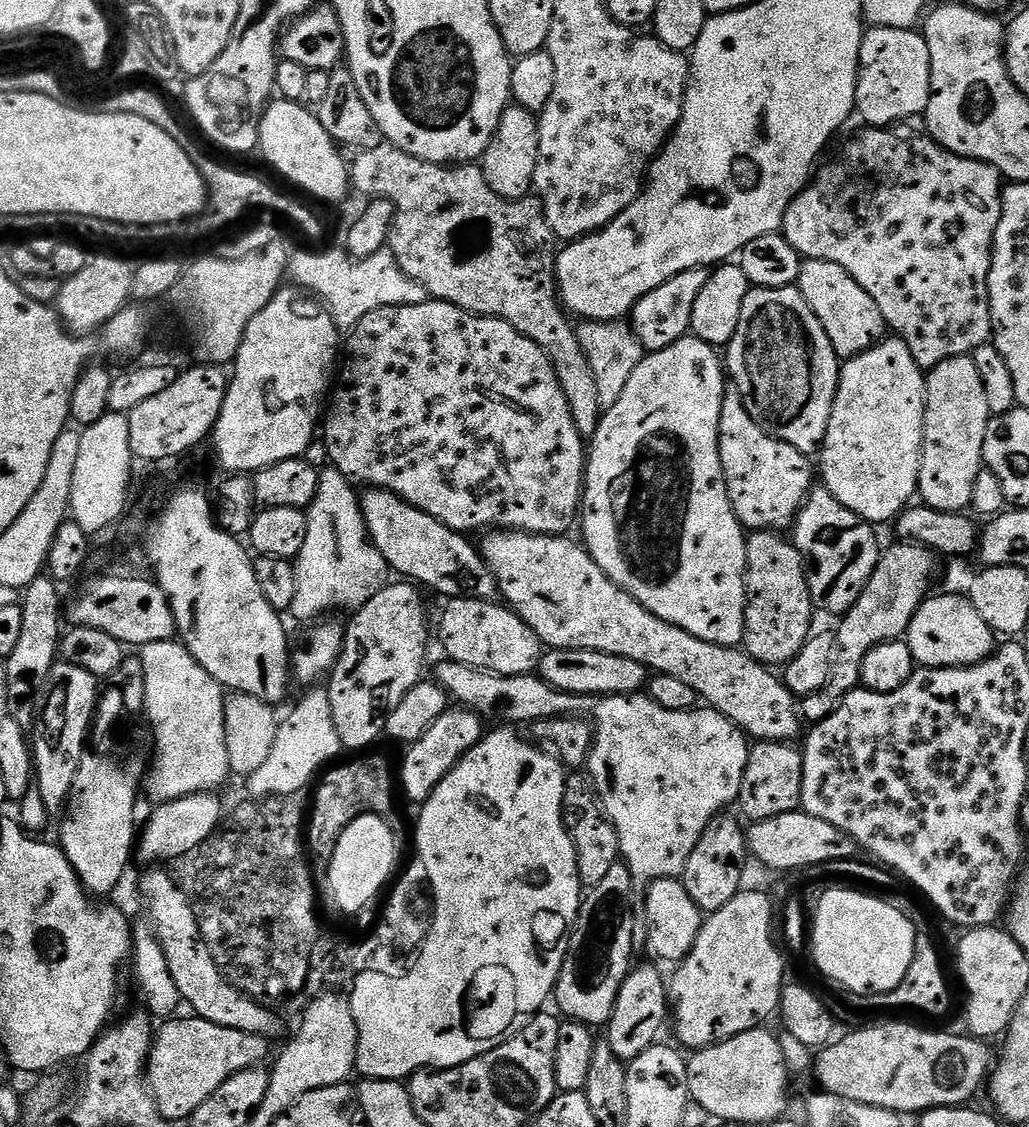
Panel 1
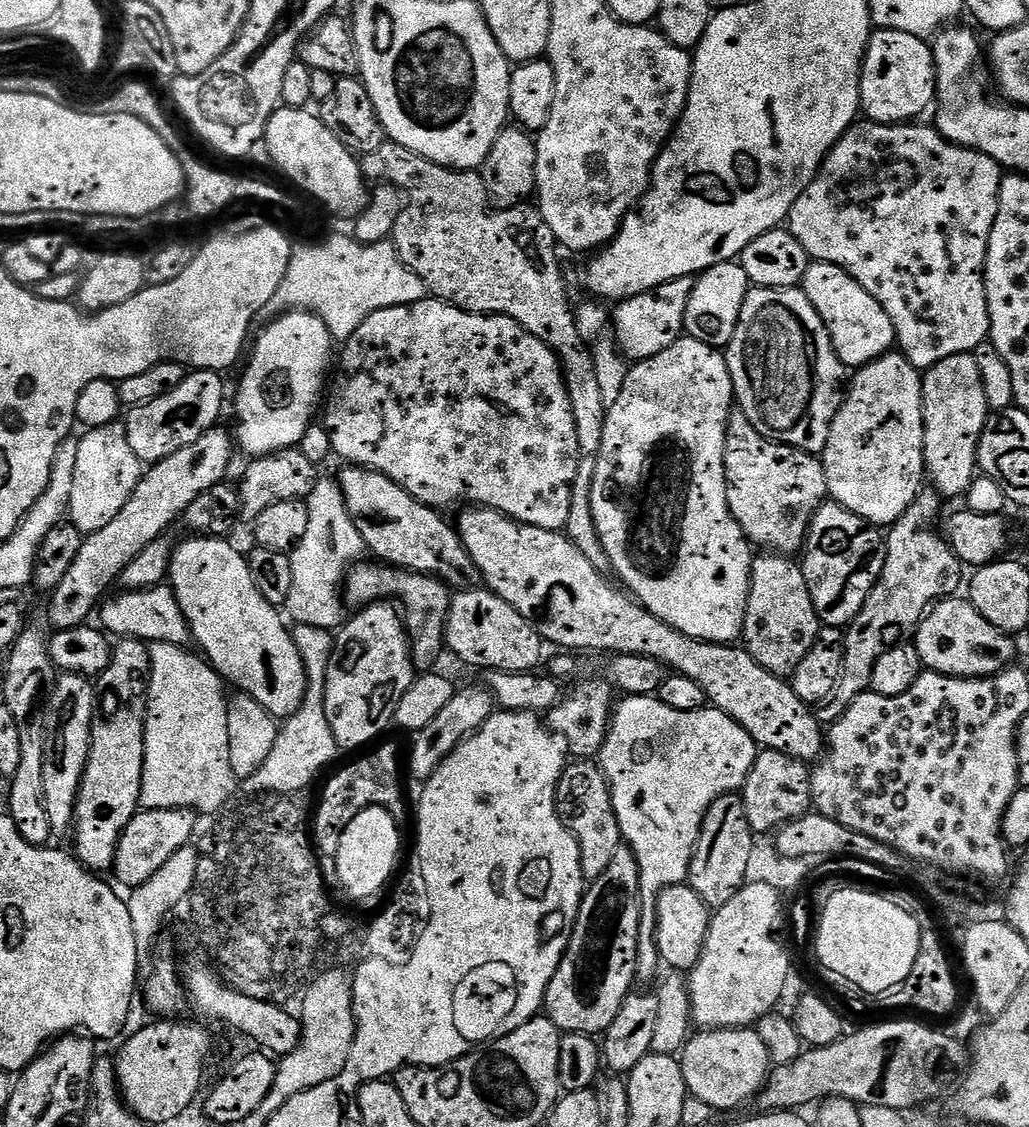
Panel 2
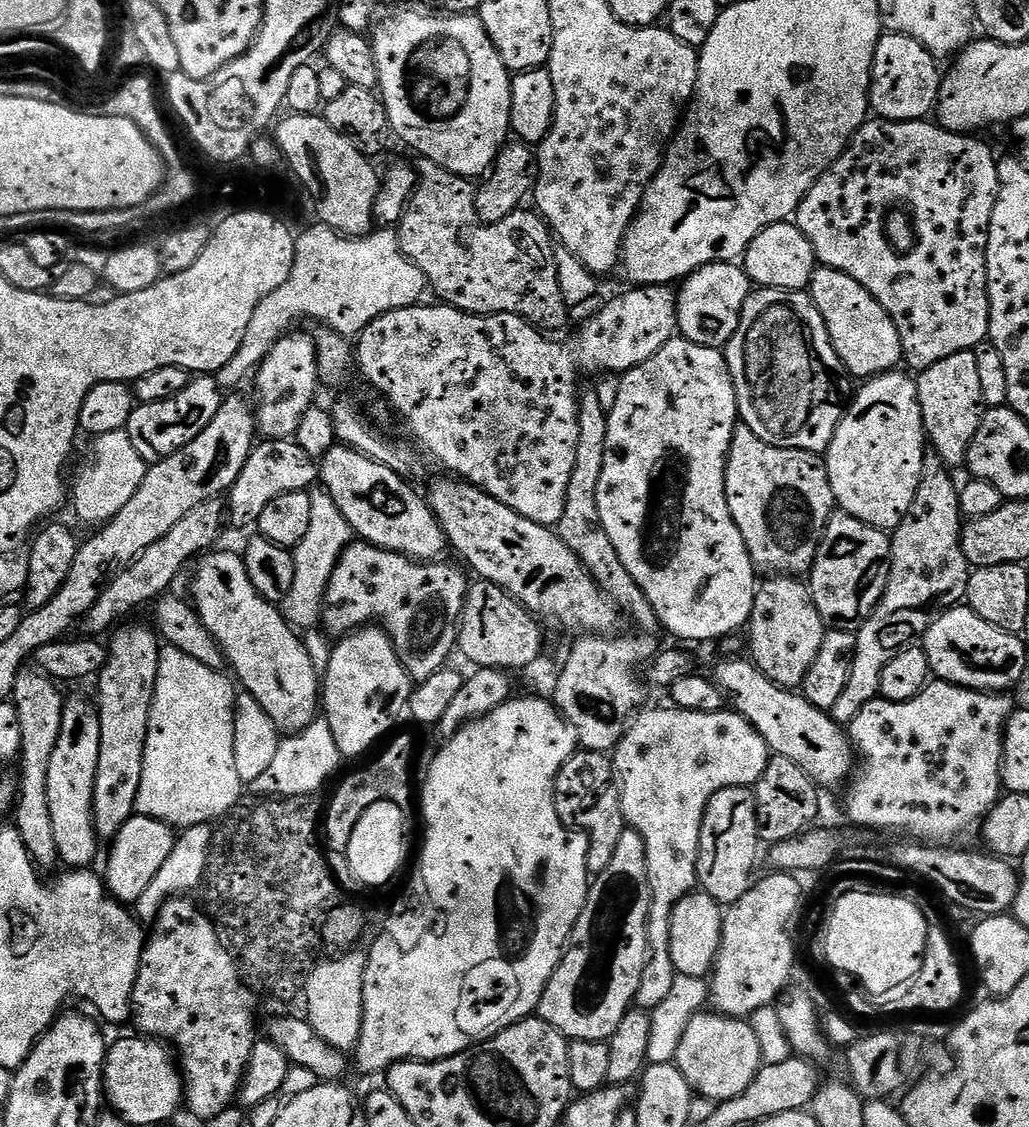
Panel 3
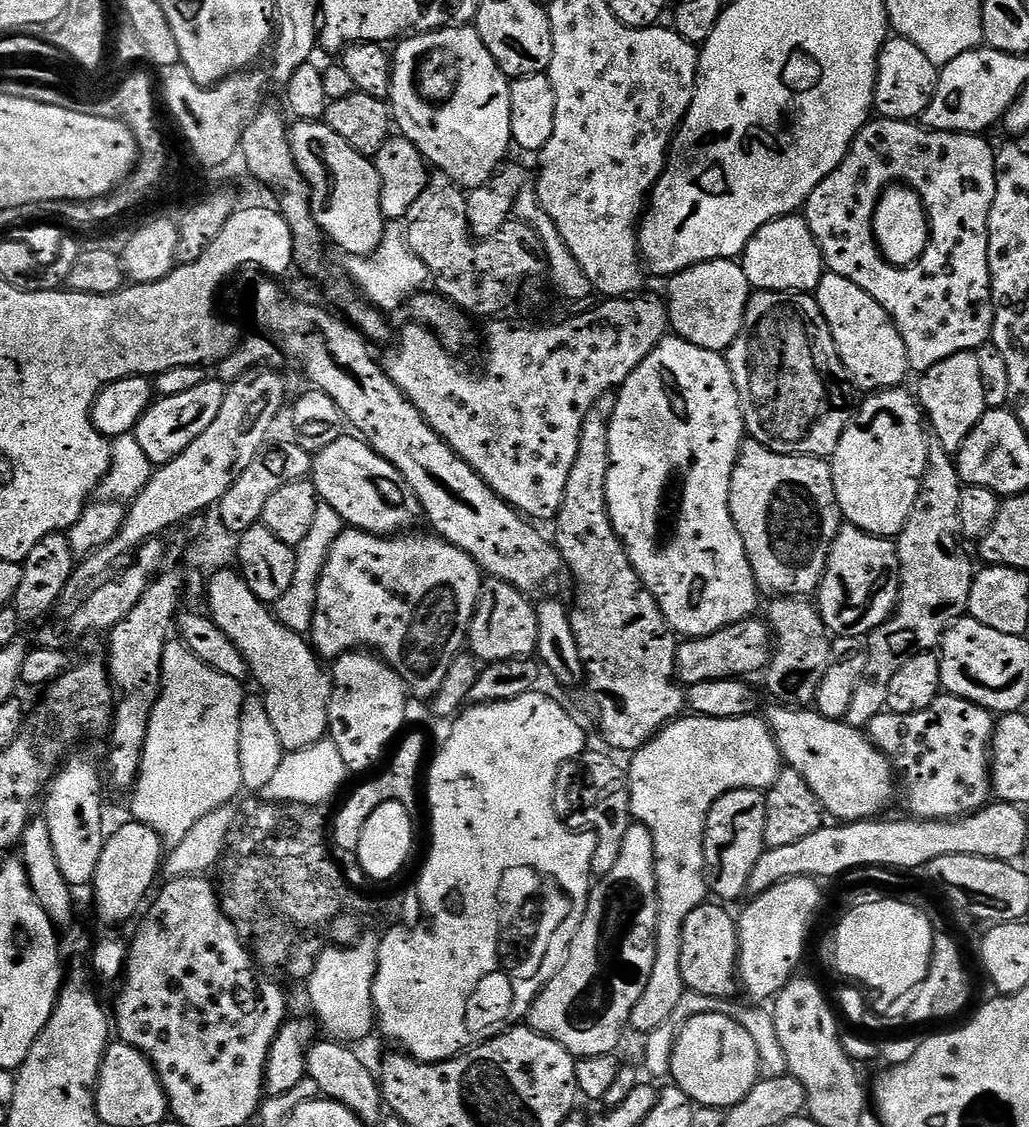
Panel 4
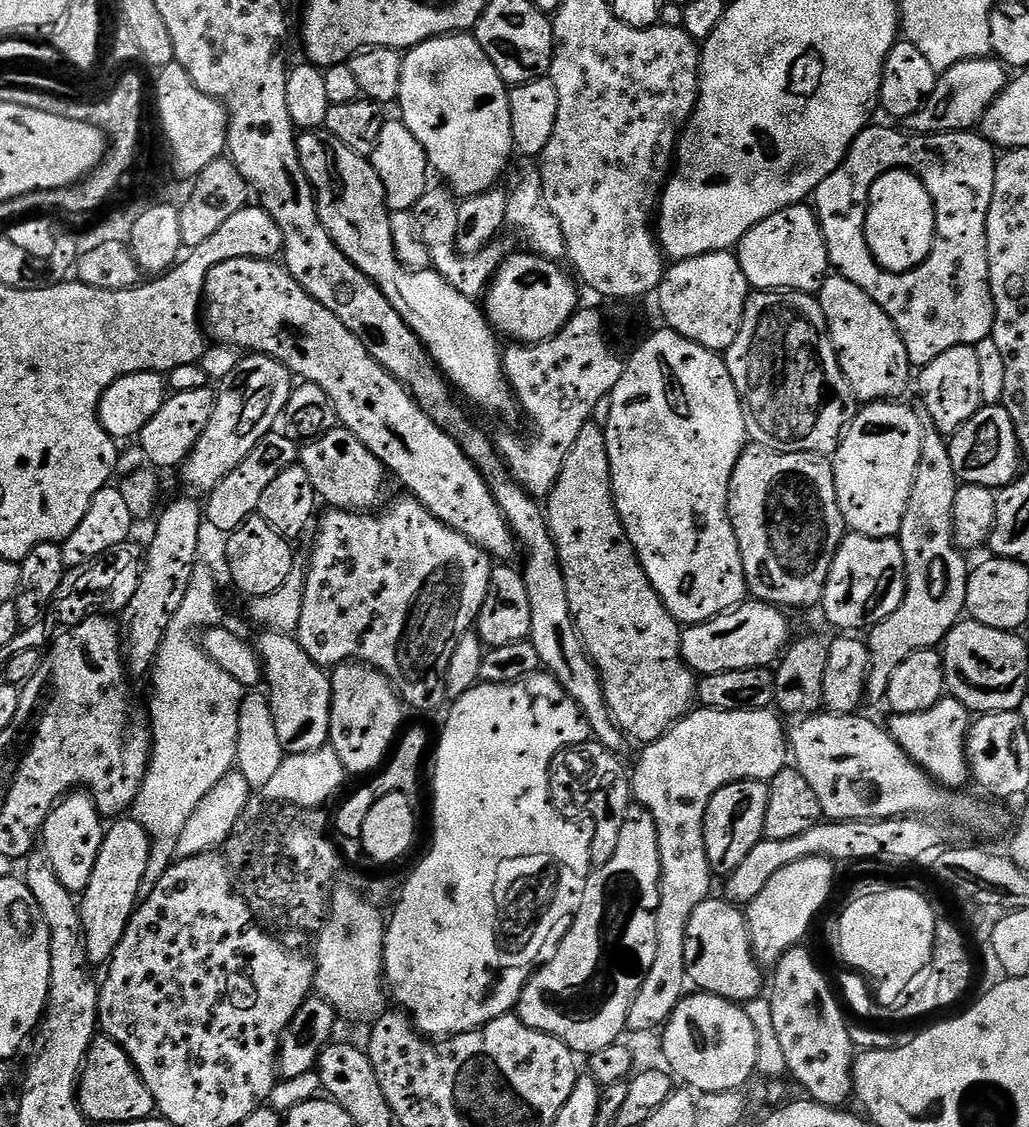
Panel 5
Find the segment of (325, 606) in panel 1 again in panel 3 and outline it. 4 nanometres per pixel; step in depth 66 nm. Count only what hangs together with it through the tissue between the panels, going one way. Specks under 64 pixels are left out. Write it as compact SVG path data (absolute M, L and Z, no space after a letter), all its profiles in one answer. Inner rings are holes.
M323 490L316 491L310 495L310 530L306 530L306 538L302 538L292 552L294 583L290 585L290 594L286 594L282 605L284 621L297 630L315 628L321 623L330 574L334 574L338 558L354 540L352 528L346 518L342 518L342 510L334 506L334 498Z

